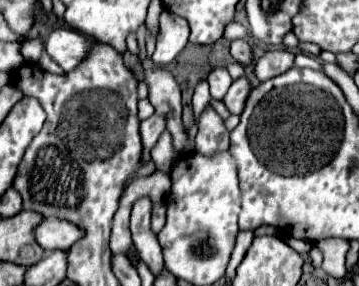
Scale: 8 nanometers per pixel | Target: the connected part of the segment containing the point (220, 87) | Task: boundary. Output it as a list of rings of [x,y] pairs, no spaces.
[[[215,68],[211,70],[211,74],[207,76],[207,84],[209,84],[209,90],[211,90],[211,98],[215,100],[223,100],[225,92],[229,90],[229,84],[231,84],[231,76],[225,68]]]

